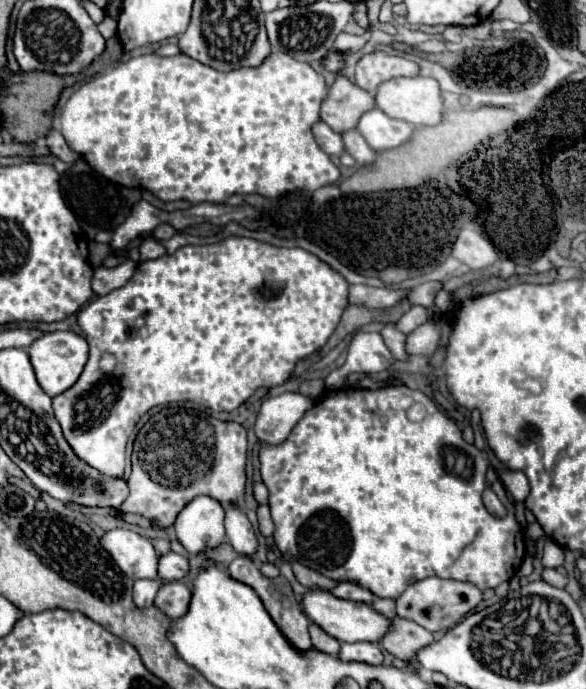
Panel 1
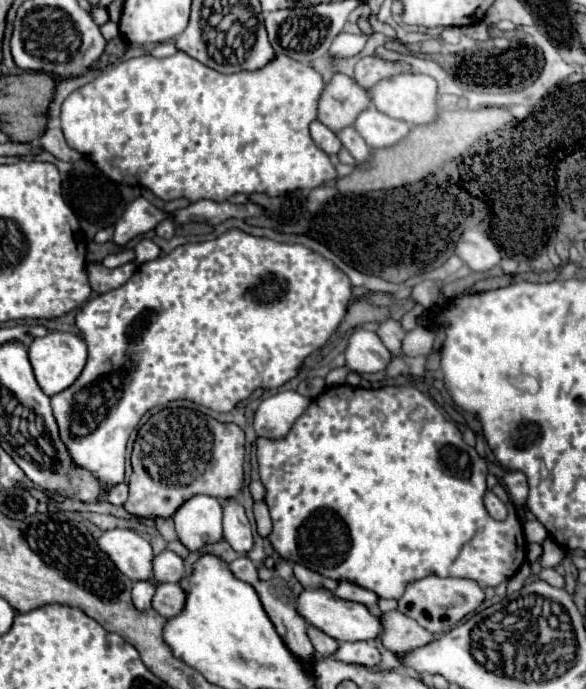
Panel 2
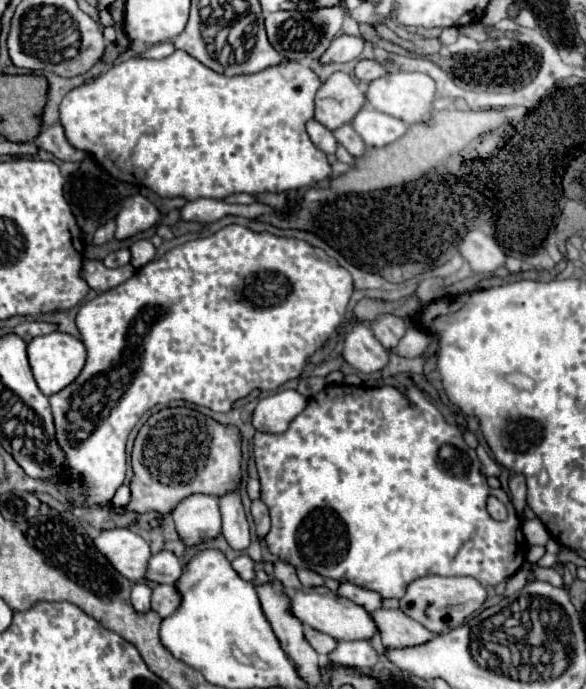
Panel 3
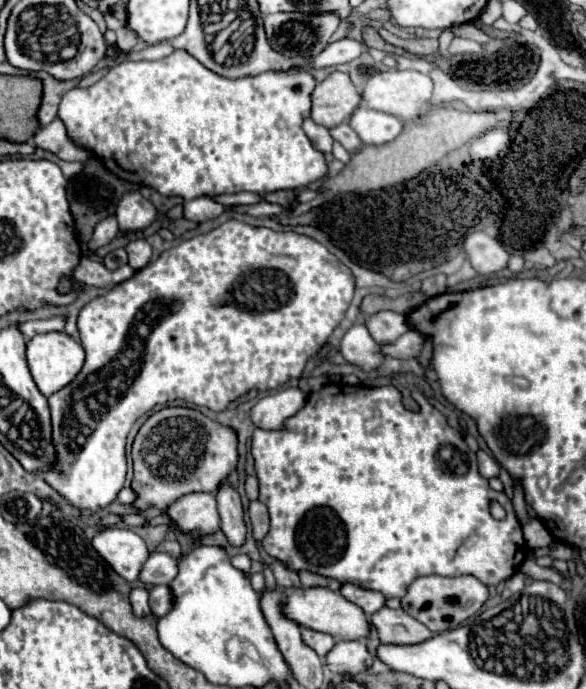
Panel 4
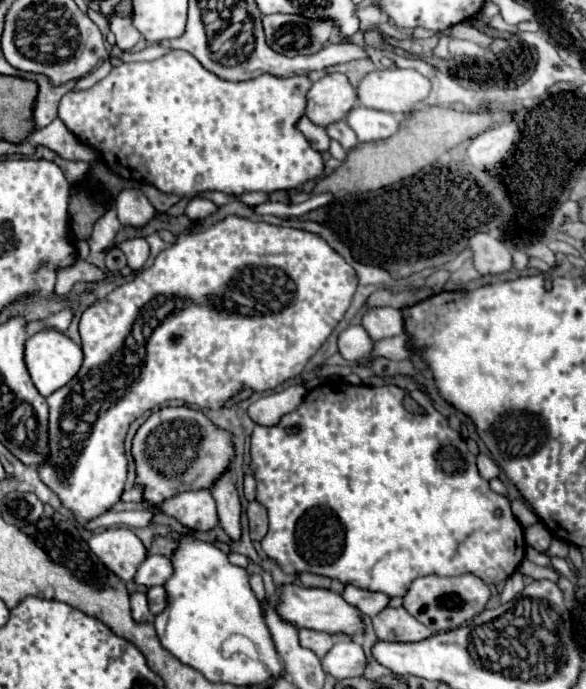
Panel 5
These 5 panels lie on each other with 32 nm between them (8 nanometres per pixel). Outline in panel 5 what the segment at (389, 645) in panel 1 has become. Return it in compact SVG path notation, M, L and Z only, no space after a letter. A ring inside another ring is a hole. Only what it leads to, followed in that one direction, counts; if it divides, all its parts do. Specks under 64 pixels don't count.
M384 608L372 616L372 626L380 640L388 642L420 642L432 636L432 630L420 624L404 608Z

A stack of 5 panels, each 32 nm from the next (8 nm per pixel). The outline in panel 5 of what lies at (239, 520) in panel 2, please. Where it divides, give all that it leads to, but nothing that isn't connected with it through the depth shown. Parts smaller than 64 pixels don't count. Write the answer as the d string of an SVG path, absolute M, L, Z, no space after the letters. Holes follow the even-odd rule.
M226 472L212 488L212 496L218 506L218 516L220 516L220 526L222 530L230 536L232 542L240 542L242 538L242 508L240 508L240 498L236 492L236 486L232 482L232 472Z

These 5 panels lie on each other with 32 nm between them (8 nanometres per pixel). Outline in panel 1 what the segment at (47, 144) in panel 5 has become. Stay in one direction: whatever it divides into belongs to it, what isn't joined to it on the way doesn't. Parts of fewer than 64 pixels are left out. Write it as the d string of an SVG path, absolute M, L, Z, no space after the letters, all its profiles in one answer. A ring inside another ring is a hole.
M52 128L52 132L46 136L46 144L48 144L50 152L56 158L60 158L62 162L66 162L66 164L72 164L72 162L76 162L80 158L74 150L68 148L68 144L66 144L66 140L64 140L64 136L62 136L62 132L58 128Z

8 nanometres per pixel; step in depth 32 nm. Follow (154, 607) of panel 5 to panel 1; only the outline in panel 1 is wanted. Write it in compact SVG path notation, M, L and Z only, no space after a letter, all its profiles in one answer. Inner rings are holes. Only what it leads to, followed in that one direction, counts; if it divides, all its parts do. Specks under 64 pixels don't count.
M168 582L160 588L154 604L164 614L178 620L180 616L184 616L184 612L188 612L190 600L192 600L192 590L184 582Z

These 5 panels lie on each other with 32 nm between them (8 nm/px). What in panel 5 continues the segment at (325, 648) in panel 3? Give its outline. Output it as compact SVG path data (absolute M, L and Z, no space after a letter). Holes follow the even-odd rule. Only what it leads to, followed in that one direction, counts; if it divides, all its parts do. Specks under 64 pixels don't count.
M302 628L300 630L300 644L304 648L310 648L312 652L316 652L322 658L332 648L334 638L330 634L326 634L326 632L316 632L316 630Z

